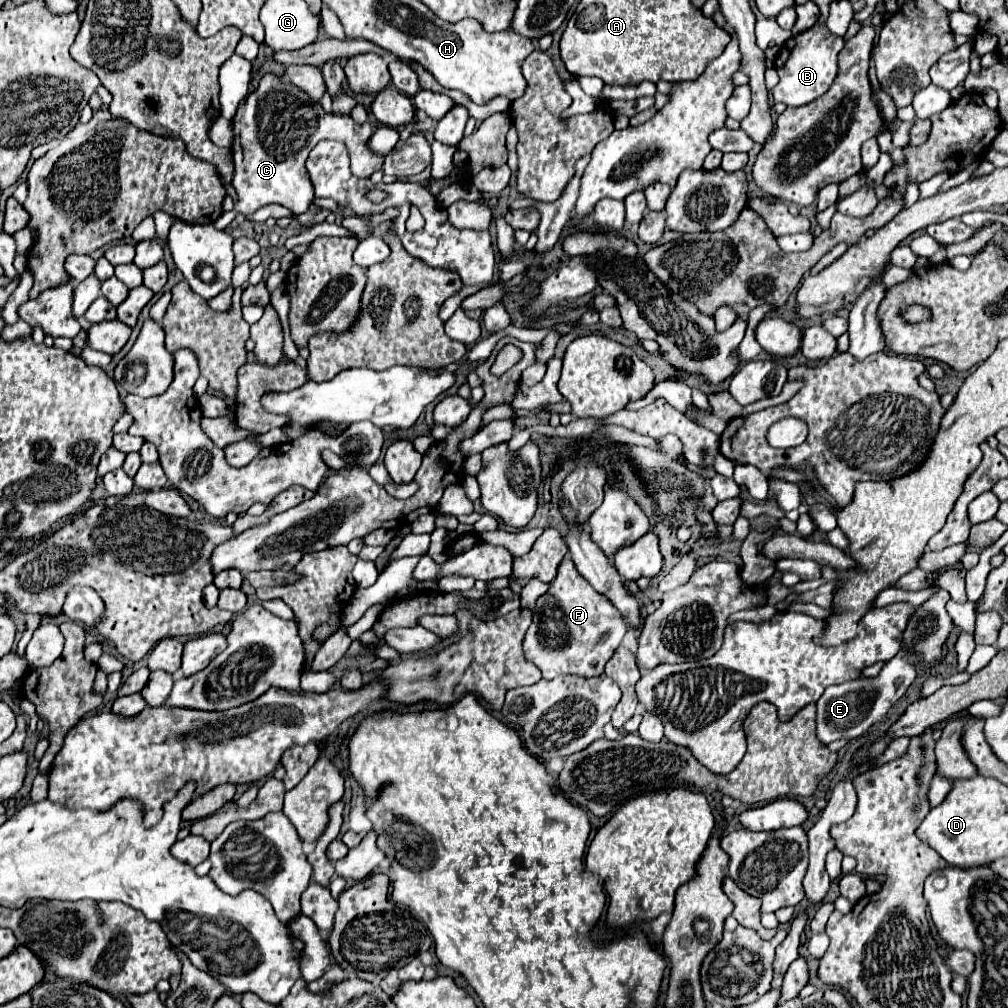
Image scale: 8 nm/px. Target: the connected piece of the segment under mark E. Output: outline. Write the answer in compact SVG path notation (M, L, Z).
M898 652L892 660L886 662L882 672L876 678L856 678L844 684L828 686L824 694L816 700L816 738L824 744L830 744L840 738L860 738L876 722L880 722L892 704L908 690L916 678L916 668L908 662L904 652Z

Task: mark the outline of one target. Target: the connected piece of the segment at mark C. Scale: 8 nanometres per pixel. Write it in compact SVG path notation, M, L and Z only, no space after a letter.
M272 74L262 76L260 86L252 94L248 94L246 100L238 106L238 112L236 112L236 116L232 120L232 126L234 126L234 134L236 134L234 144L232 144L232 156L234 156L234 166L236 166L236 174L234 174L232 184L234 184L234 188L238 192L238 204L236 204L236 208L233 210L223 212L220 218L214 222L214 225L219 230L224 230L238 213L252 214L258 208L262 208L266 204L272 204L272 202L290 208L296 216L306 212L312 206L312 202L314 202L314 186L310 186L310 182L308 182L308 172L306 172L304 162L308 158L308 152L322 138L332 138L332 140L338 140L338 142L346 144L348 154L350 154L352 172L358 178L370 178L370 174L380 170L382 162L384 162L380 156L372 154L366 148L366 140L374 132L370 122L360 126L350 116L328 114L328 112L322 110L322 106L316 100L308 98L308 94L300 92L296 86L286 84L284 80L280 80L278 76L272 76Z

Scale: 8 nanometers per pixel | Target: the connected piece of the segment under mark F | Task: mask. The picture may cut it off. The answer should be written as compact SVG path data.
M570 558L562 560L556 578L548 592L536 600L532 614L532 626L524 636L522 650L526 660L532 662L546 680L562 674L576 674L582 678L600 676L626 634L626 624L616 606L586 582Z

